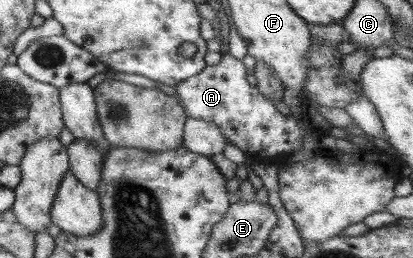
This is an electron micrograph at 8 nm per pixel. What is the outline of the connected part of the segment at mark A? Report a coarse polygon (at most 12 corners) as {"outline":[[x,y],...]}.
{"outline":[[228,52],[172,89],[253,155],[291,155],[304,118],[282,115]]}

